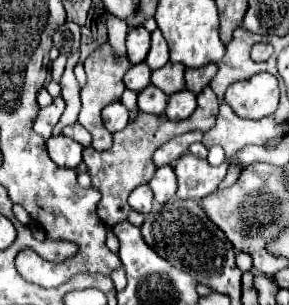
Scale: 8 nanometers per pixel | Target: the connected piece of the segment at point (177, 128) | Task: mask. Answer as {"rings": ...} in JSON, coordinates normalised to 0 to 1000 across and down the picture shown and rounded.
{"rings":[[[713,285],[699,292],[699,305],[685,311],[685,351],[678,364],[637,390],[637,397],[588,397],[574,377],[512,377],[512,370],[478,370],[478,384],[464,397],[450,397],[436,410],[436,423],[394,436],[394,475],[367,495],[325,495],[325,482],[298,482],[291,489],[291,534],[304,548],[304,567],[318,580],[318,607],[353,633],[353,652],[339,666],[339,711],[374,738],[394,744],[401,731],[429,725],[450,672],[443,672],[443,639],[457,620],[471,620],[478,607],[498,607],[526,587],[540,541],[526,534],[526,502],[574,469],[581,456],[651,436],[651,430],[720,430],[740,416],[747,403],[747,377],[754,377],[754,351],[761,331],[747,318],[747,305]]]}

